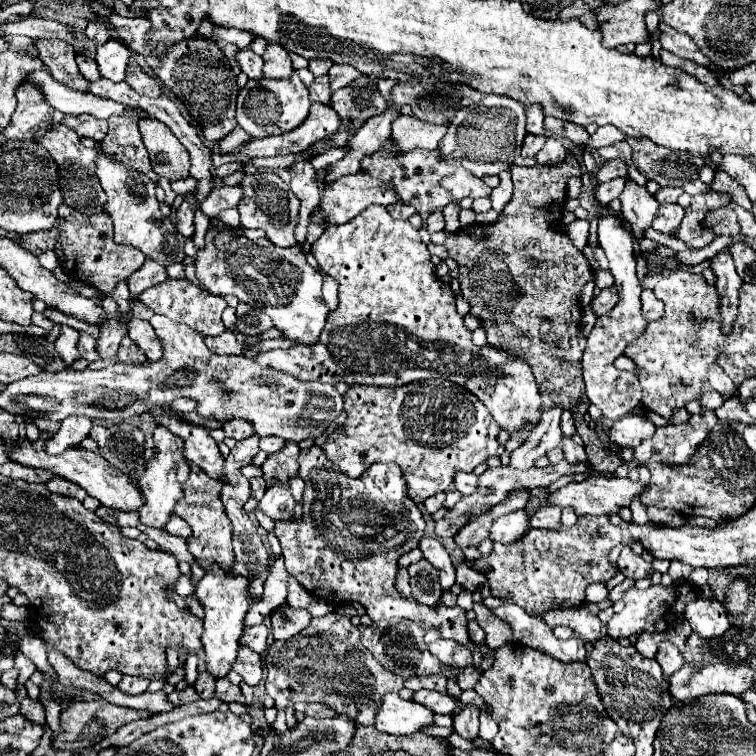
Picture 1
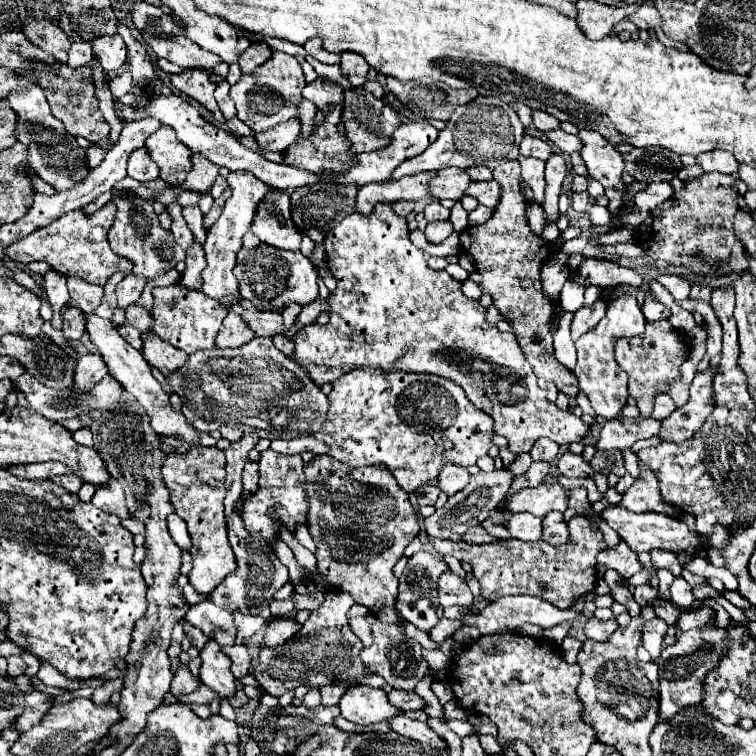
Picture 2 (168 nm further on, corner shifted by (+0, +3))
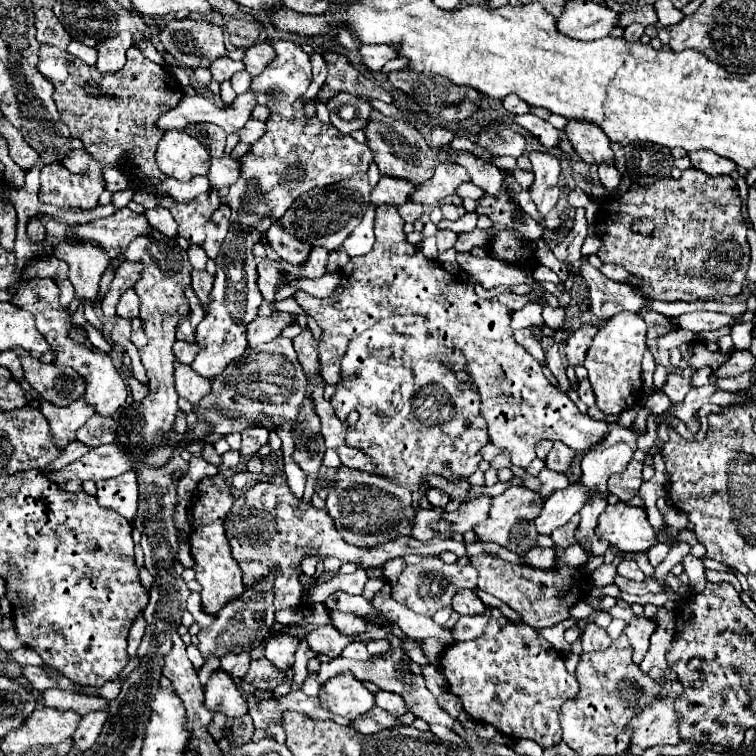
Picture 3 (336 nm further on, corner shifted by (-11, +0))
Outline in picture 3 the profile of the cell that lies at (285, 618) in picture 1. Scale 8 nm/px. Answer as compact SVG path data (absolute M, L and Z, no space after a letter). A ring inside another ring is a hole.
M281 632L281 634L273 634L267 642L265 642L265 656L279 668L279 670L289 670L293 668L295 662L295 652L299 648L299 638L289 634L289 632Z

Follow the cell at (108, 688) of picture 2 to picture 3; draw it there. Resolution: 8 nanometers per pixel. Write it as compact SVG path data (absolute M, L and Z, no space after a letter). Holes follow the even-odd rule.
M89 712L81 718L79 728L75 732L75 750L87 750L95 744L103 722L107 720L107 712Z

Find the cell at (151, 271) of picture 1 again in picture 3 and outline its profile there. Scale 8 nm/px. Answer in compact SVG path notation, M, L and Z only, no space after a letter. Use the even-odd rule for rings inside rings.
M129 288L123 296L121 302L117 306L117 314L125 316L125 318L137 318L139 316L139 296L133 288Z

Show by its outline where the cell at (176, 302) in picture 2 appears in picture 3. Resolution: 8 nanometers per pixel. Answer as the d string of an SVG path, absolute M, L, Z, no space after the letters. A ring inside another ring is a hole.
M177 340L175 346L173 346L173 352L175 352L175 358L185 362L185 364L191 364L191 360L195 360L195 356L199 354L199 346L195 342L185 342L185 340Z

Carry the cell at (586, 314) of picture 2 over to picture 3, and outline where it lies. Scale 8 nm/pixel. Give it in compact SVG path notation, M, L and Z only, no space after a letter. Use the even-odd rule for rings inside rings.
M581 324L571 338L567 340L567 358L569 358L569 366L577 366L583 364L587 348L591 346L591 340L595 338L595 332L599 330L599 326L595 324Z

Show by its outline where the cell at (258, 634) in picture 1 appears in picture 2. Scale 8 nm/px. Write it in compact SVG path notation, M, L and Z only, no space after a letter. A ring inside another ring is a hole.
M210 599L190 605L184 621L198 627L206 637L214 637L220 645L234 645L234 619L228 611L216 607Z

